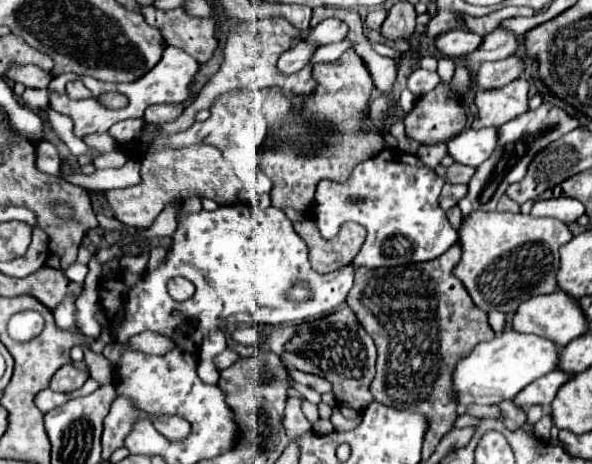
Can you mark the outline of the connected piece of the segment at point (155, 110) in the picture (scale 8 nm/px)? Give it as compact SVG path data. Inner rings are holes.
M153 104L149 110L145 110L145 122L149 124L161 124L161 122L171 122L183 112L183 104Z

